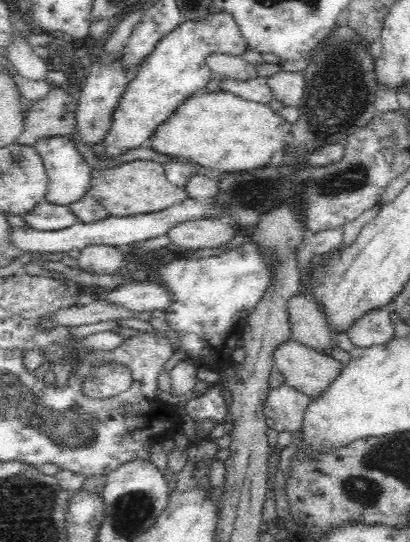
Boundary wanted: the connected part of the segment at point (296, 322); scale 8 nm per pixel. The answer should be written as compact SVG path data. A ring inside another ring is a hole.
M295 295L288 302L288 315L293 340L309 347L310 349L316 350L321 354L325 354L328 348L336 347L332 332L330 331L329 326L327 326L326 317L318 309L317 303L309 300L305 295Z

